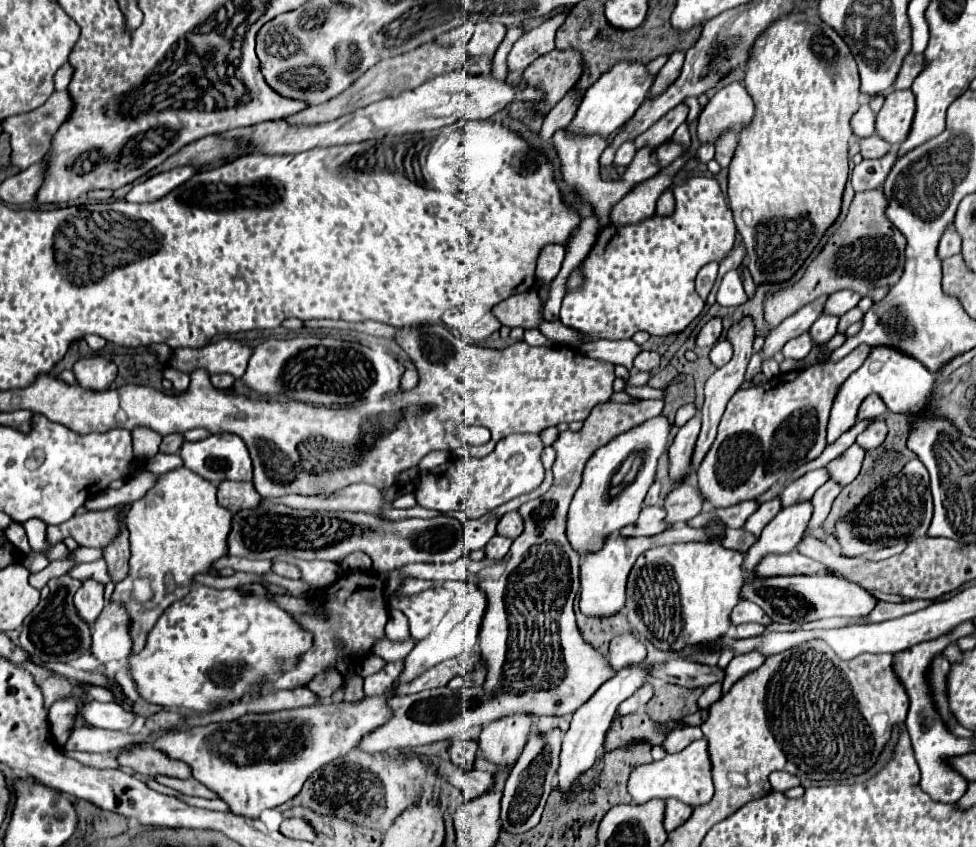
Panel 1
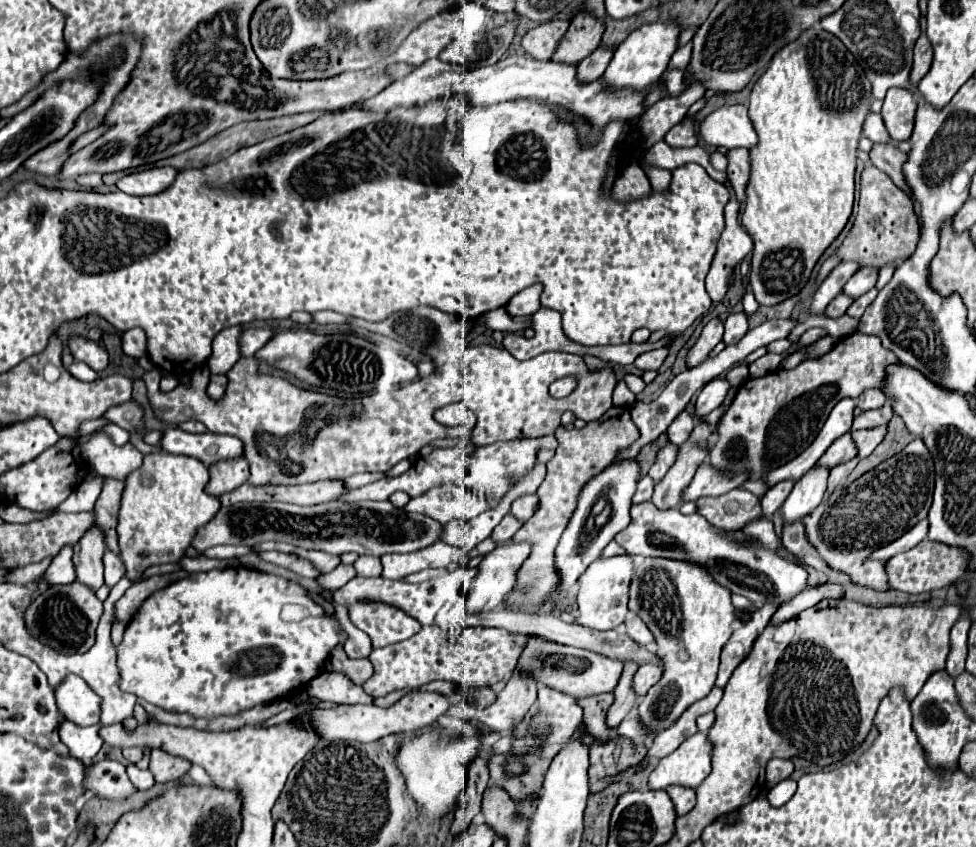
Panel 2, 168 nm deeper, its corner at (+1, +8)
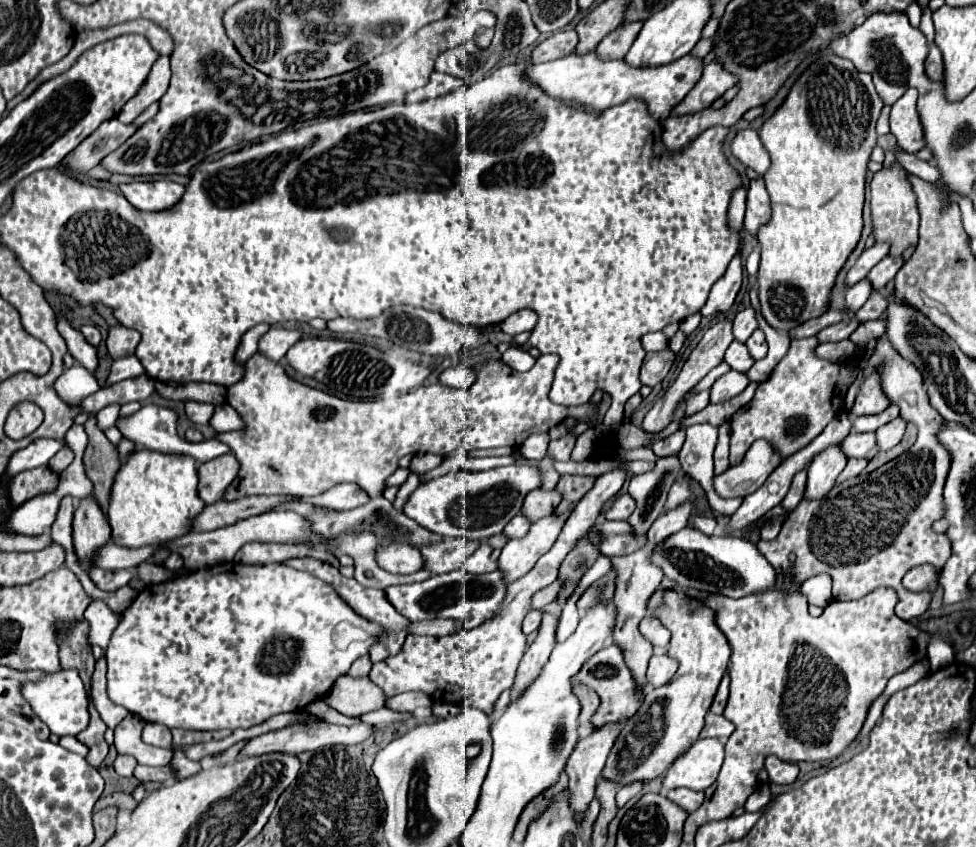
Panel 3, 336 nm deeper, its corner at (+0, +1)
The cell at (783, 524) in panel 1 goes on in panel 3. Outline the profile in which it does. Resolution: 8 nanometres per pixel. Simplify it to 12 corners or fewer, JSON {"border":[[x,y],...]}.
{"border":[[841,443],[817,453],[809,465],[807,499],[835,485],[847,455]]}

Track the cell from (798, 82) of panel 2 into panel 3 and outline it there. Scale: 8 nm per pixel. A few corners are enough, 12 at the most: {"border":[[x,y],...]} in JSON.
{"border":[[829,51],[759,131],[761,315],[829,309],[883,101]]}

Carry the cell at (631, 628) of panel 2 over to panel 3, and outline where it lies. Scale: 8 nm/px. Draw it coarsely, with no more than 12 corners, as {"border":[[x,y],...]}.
{"border":[[655,615],[639,629],[653,645],[667,647],[671,635]]}

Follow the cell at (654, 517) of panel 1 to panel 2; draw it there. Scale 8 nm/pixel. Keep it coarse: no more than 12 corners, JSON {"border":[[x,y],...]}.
{"border":[[652,502],[616,542],[706,566],[758,608],[810,588],[774,550],[726,542],[704,516]]}

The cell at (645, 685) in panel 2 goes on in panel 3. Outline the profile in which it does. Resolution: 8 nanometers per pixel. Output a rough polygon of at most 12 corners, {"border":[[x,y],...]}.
{"border":[[669,655],[649,659],[647,681],[661,687],[679,669]]}

